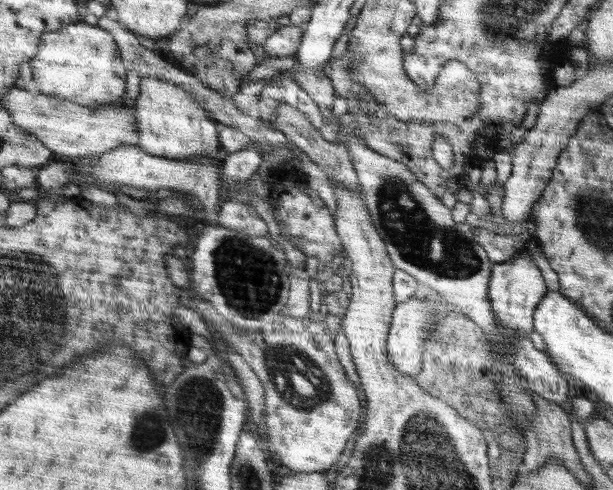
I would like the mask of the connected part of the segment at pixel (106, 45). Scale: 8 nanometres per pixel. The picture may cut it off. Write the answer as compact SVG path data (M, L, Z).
M74 22L67 27L48 32L40 53L30 60L32 79L41 94L76 102L88 107L118 103L126 87L126 71L122 54L113 35L98 25Z

